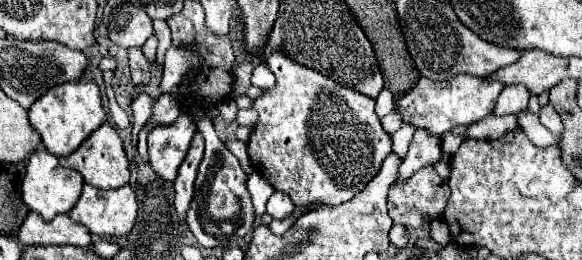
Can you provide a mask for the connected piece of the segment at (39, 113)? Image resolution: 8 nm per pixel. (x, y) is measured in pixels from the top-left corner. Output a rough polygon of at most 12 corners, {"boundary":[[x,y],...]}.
{"boundary":[[93,82],[45,92],[29,122],[55,156],[69,156],[107,122]]}

